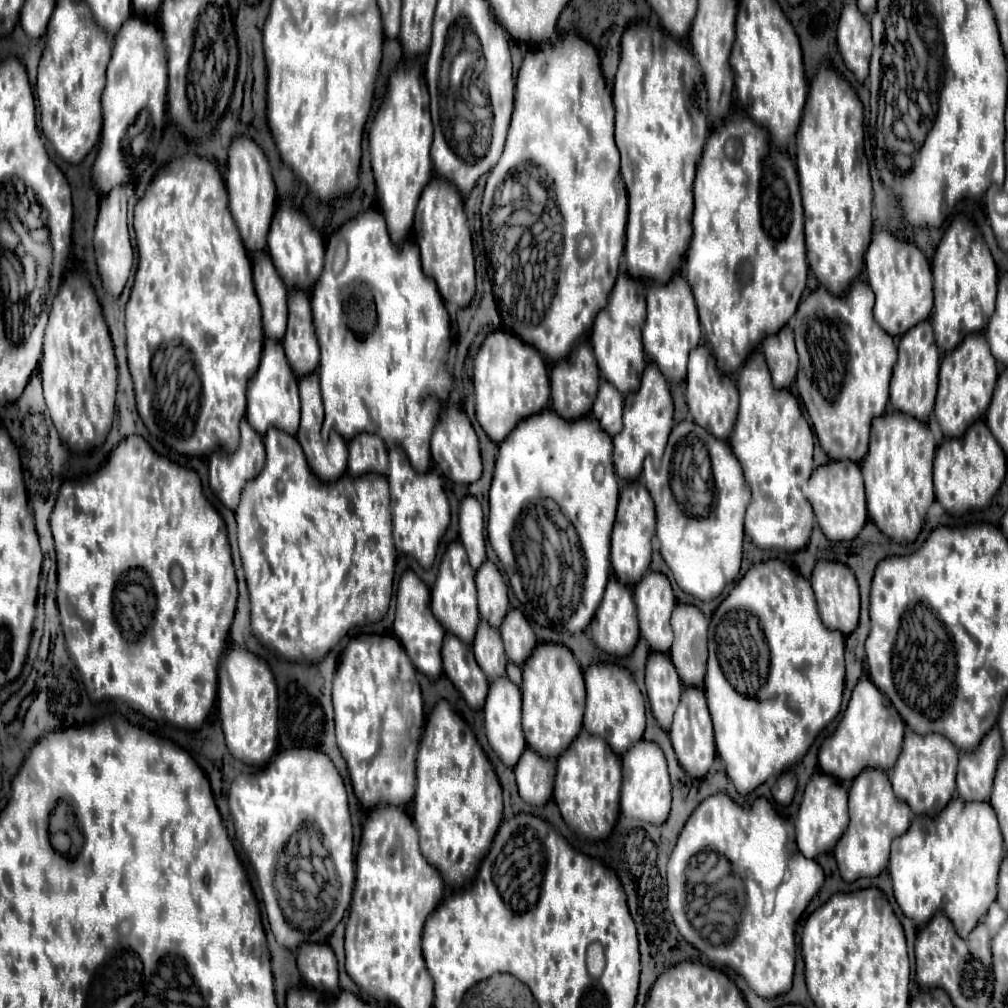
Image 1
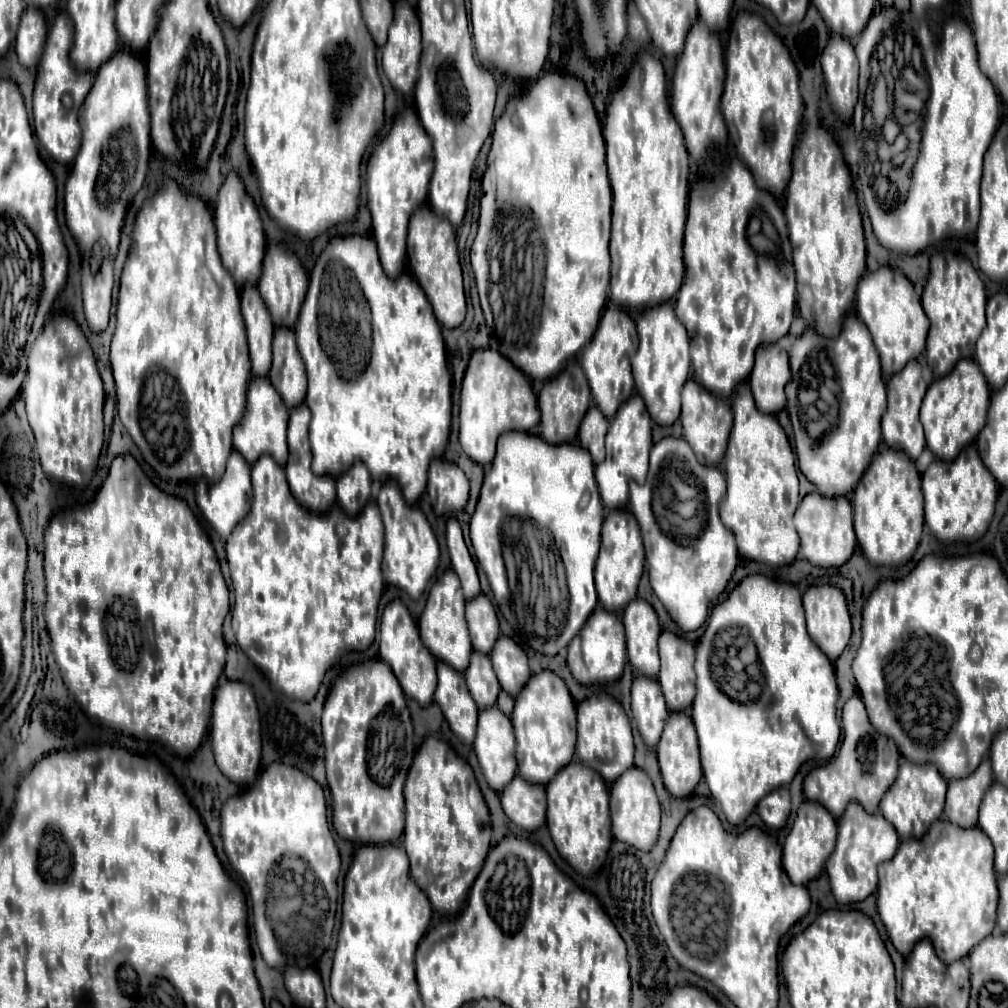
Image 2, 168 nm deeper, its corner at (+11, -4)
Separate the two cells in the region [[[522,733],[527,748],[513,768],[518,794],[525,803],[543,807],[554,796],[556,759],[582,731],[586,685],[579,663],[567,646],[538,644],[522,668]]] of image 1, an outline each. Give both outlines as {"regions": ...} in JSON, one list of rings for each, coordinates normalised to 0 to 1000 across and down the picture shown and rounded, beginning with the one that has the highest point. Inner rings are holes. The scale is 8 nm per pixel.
{"regions":[[[[534,639],[518,663],[518,727],[523,742],[536,751],[552,754],[577,725],[581,680],[574,658],[563,641]]],[[[522,742],[509,766],[511,766],[515,791],[522,798],[539,801],[549,792],[552,754],[541,753]]]]}

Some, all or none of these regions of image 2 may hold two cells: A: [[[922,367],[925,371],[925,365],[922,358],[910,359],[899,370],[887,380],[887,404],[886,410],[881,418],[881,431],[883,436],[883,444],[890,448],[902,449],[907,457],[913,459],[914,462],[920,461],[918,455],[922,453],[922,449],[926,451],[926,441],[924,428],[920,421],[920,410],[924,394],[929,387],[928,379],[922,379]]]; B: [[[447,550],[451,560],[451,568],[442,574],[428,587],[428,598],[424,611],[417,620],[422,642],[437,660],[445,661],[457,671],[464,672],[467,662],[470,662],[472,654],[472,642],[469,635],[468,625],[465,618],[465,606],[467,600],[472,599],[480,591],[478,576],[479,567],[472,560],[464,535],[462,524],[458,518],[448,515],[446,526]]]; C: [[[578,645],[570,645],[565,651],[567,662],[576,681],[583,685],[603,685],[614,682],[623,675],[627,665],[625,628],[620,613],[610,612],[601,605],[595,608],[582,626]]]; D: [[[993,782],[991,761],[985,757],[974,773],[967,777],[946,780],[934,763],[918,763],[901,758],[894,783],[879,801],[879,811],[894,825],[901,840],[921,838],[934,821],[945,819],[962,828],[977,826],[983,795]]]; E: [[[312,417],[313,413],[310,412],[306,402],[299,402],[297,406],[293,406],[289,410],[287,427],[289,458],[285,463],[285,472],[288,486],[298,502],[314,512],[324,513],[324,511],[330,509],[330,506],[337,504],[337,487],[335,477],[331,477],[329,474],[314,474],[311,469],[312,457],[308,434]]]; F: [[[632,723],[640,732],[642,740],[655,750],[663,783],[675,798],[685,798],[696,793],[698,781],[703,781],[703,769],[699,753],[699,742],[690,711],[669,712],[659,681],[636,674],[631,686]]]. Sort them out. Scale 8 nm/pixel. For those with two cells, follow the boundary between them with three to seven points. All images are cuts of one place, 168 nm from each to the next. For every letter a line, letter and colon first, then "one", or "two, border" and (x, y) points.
A: one
B: two, border (452, 568), (458, 577), (463, 596), (466, 600)
C: one
D: two, border (947, 780), (946, 794), (942, 806), (942, 814), (944, 816)
E: one
F: two, border (669, 712), (662, 731), (655, 750)

